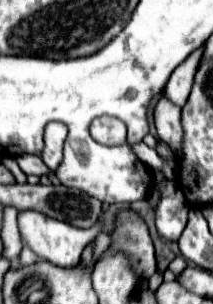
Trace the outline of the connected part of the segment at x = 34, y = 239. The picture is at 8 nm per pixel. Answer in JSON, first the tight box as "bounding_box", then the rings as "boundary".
{"bounding_box":[18,212,102,266],"boundary":[[[18,212],[18,228],[20,228],[20,234],[22,234],[22,240],[42,258],[42,260],[48,260],[56,266],[76,266],[82,258],[82,252],[84,248],[102,232],[102,226],[96,224],[92,228],[76,228],[76,226],[70,226],[66,222],[60,222],[60,220],[54,220],[54,218],[46,218],[44,214],[38,214],[38,212]]]}

